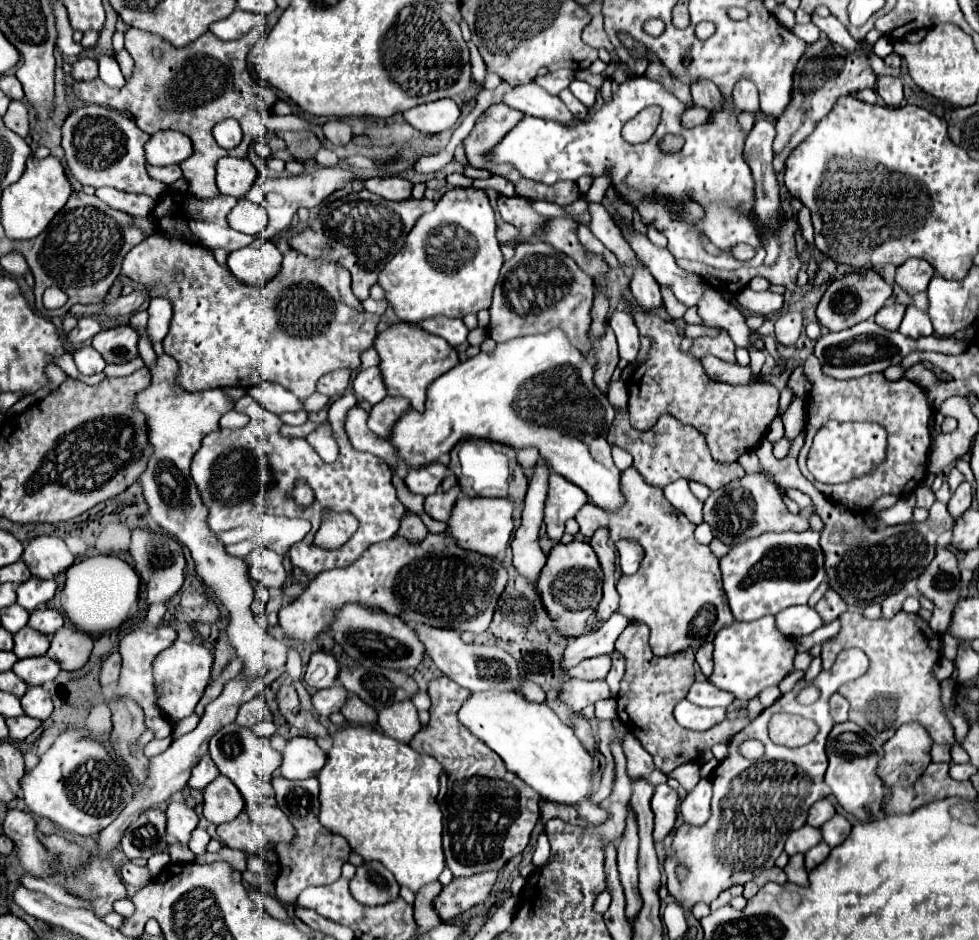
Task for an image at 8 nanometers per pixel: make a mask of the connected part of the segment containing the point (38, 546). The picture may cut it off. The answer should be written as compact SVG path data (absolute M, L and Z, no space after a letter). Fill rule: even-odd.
M59 536L33 538L27 544L21 558L29 566L31 574L37 578L53 578L59 572L67 570L75 560L75 556L69 552L65 540Z

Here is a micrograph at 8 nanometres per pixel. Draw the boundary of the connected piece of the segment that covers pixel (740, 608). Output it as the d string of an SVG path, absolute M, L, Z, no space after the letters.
M805 530L805 532L765 532L757 538L741 542L731 548L731 552L721 558L721 572L723 572L723 590L727 594L731 612L735 620L757 620L765 614L777 614L793 604L807 604L811 594L819 588L825 578L823 566L823 550L819 546L819 532Z

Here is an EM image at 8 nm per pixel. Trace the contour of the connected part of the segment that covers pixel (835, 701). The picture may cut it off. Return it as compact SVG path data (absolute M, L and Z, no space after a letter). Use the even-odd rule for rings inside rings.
M833 694L829 700L831 706L831 716L835 722L845 722L847 720L847 712L849 712L849 702L841 696L841 694Z

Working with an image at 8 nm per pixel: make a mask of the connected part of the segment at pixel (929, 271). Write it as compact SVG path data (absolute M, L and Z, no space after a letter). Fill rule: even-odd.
M909 258L905 260L905 264L901 264L897 268L897 276L895 282L911 296L915 296L917 292L927 290L929 280L933 278L933 266L929 266L923 258Z

